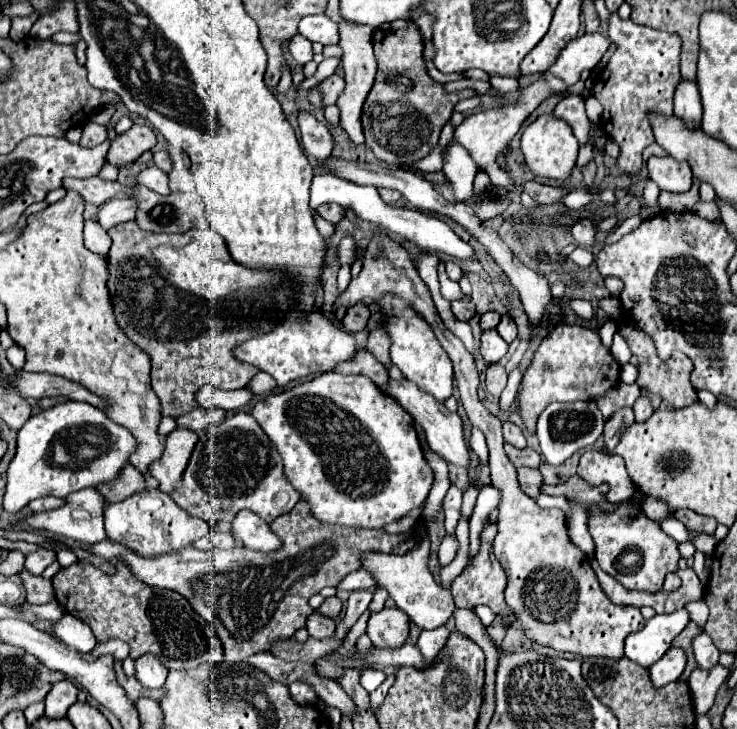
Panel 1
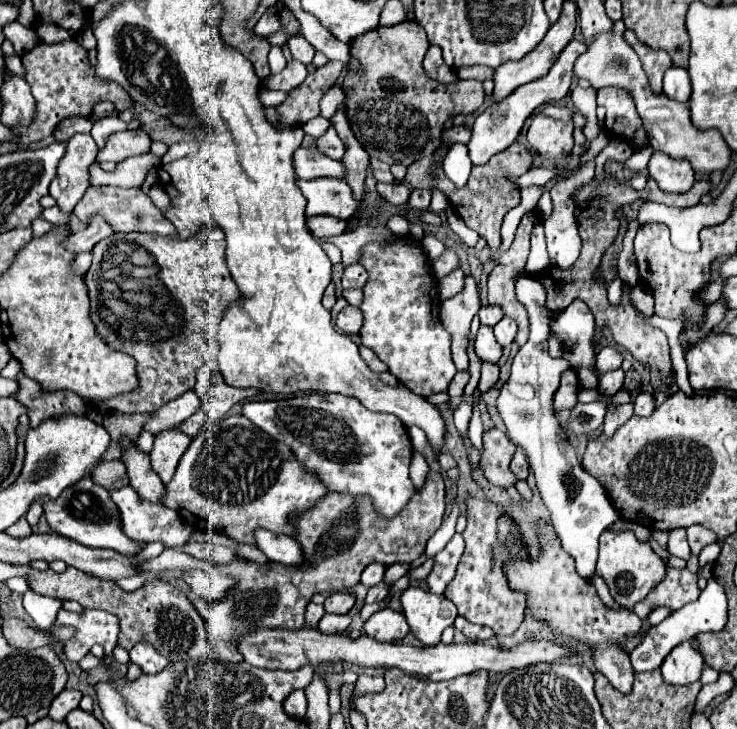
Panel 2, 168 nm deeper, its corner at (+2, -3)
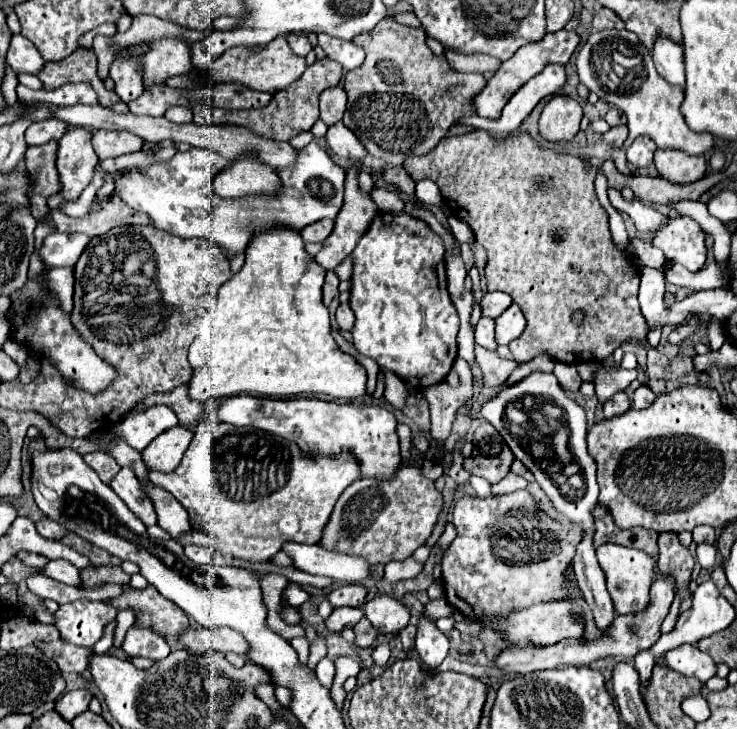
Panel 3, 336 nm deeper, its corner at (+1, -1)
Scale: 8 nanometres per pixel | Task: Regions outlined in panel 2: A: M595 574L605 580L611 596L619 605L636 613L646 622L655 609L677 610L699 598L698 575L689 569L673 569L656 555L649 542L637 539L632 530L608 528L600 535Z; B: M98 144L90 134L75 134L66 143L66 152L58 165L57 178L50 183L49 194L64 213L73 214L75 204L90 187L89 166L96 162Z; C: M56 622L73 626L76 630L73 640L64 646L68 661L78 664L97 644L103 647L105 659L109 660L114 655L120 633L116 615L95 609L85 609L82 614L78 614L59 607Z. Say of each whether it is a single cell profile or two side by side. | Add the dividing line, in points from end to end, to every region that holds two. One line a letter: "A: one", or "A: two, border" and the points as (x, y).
A: two, border (668, 566), (665, 577), (640, 601), (629, 608)
B: one
C: one

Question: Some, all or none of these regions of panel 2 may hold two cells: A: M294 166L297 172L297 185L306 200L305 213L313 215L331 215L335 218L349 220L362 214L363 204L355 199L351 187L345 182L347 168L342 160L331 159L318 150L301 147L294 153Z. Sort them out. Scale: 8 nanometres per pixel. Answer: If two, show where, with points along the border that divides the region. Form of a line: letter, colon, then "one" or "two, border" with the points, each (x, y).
A: two, border (298, 179), (332, 177), (344, 180)

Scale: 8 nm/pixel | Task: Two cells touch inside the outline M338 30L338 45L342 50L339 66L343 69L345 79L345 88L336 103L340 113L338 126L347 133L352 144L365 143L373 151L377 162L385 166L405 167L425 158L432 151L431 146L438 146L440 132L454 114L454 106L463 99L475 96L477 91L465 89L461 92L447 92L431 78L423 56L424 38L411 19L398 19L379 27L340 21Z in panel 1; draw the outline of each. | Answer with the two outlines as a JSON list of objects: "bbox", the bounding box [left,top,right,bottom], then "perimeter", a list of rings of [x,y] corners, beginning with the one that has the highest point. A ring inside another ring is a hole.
[{"bbox":[361,20,477,167],"perimeter":[[[395,20],[373,29],[373,50],[378,65],[373,87],[363,104],[361,123],[365,145],[377,158],[377,162],[385,166],[405,167],[406,165],[425,158],[431,152],[431,146],[437,147],[443,126],[454,114],[453,108],[463,99],[477,94],[475,90],[447,92],[445,88],[433,80],[425,66],[423,56],[424,40],[417,24],[413,20]]]},{"bbox":[336,21,378,145],"perimeter":[[[340,21],[339,46],[342,50],[342,59],[340,65],[344,72],[345,88],[339,96],[336,106],[339,108],[340,120],[338,126],[347,133],[350,142],[354,145],[364,144],[364,132],[361,123],[361,113],[366,97],[373,87],[378,65],[373,50],[373,29],[367,25],[352,24],[350,22]]]}]

